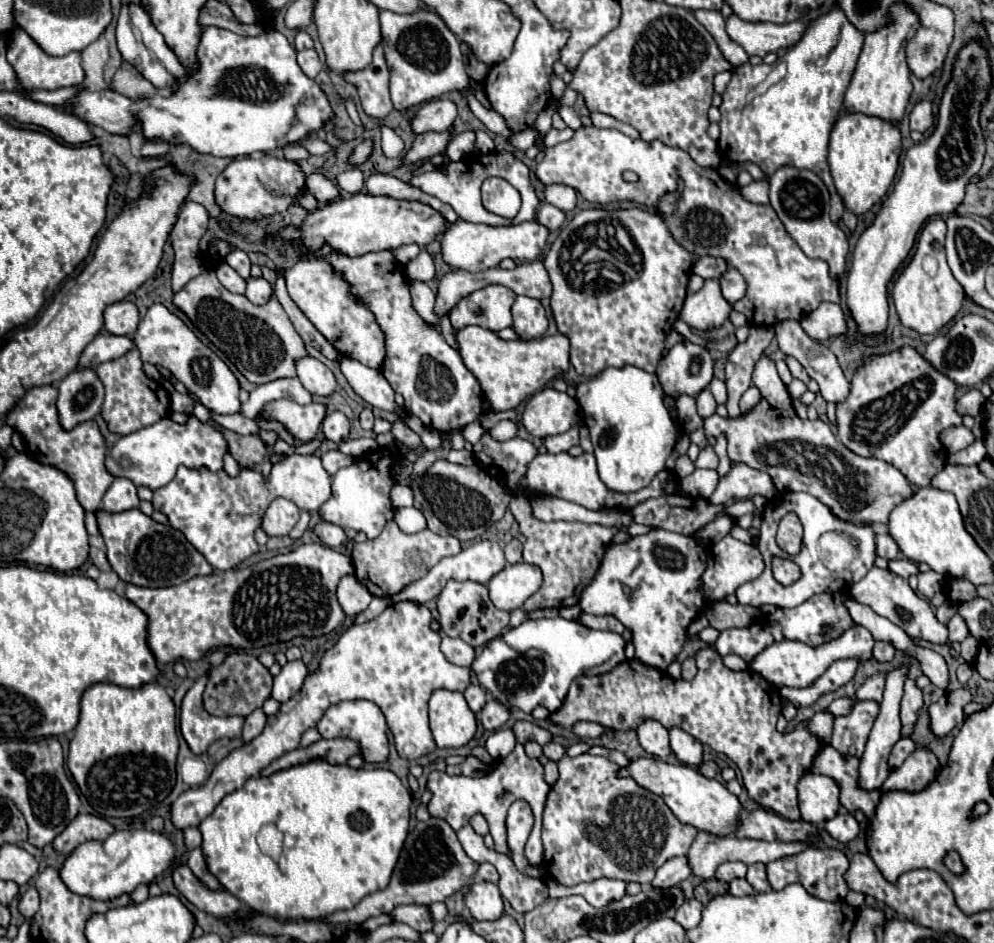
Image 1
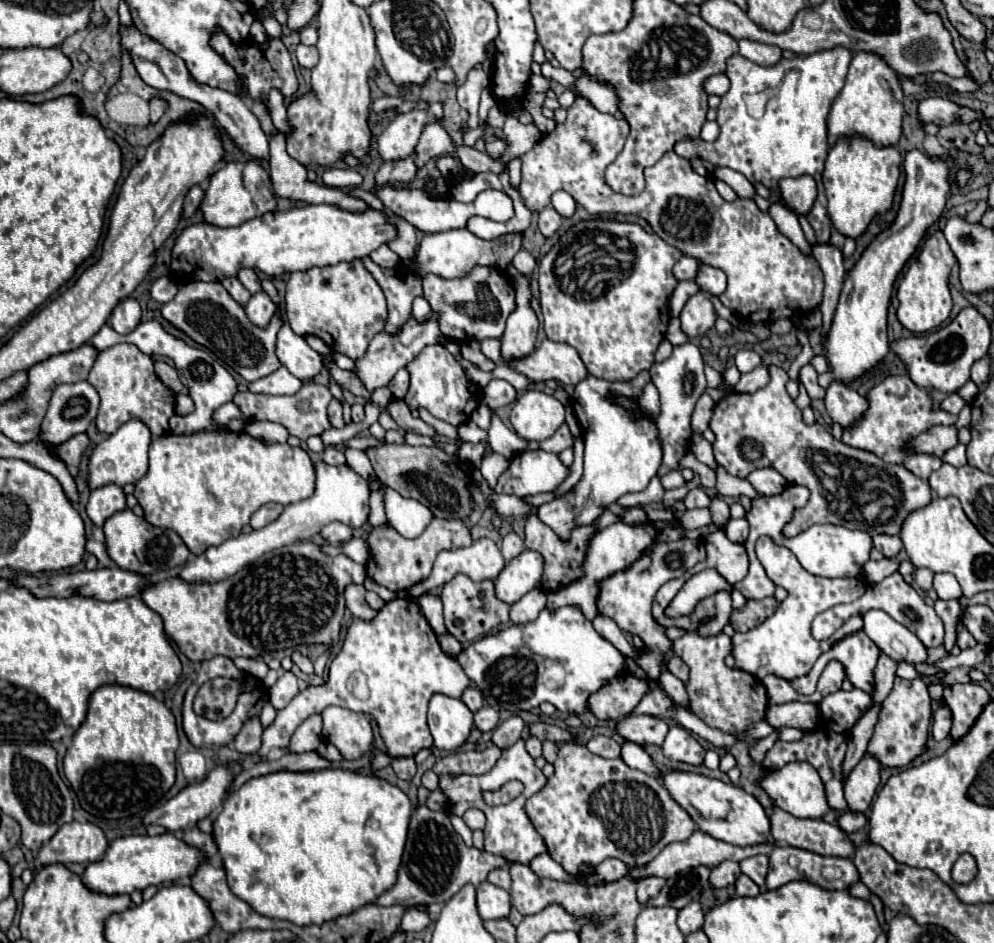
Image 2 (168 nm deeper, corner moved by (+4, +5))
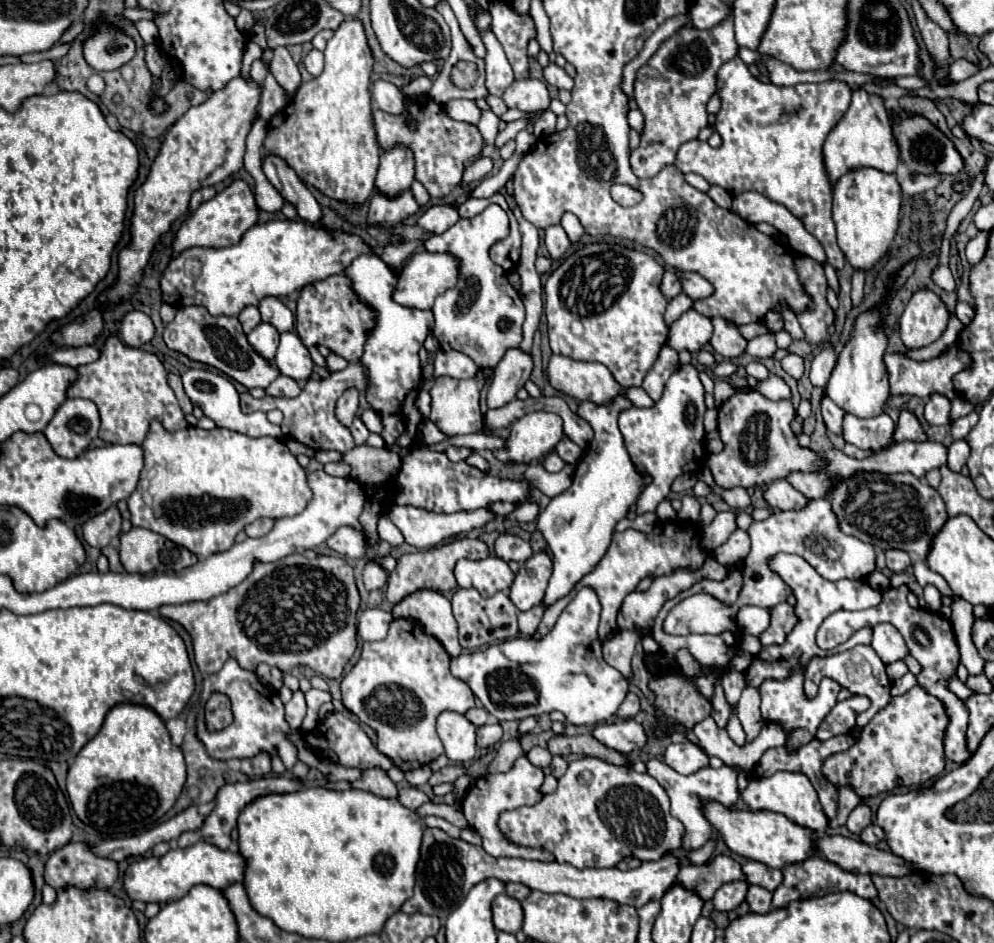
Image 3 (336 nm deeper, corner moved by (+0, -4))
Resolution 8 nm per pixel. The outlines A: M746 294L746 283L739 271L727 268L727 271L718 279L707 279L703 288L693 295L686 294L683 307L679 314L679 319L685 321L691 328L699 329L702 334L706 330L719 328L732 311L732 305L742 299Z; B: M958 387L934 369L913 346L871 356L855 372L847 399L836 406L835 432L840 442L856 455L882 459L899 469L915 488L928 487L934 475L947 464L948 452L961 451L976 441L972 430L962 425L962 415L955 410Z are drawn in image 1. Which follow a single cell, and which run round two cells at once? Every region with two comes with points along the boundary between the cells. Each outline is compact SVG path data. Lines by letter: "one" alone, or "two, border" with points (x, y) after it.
A: two, border (719, 280), (720, 293), (731, 306)
B: two, border (961, 425), (947, 426), (938, 435), (940, 443), (948, 451)

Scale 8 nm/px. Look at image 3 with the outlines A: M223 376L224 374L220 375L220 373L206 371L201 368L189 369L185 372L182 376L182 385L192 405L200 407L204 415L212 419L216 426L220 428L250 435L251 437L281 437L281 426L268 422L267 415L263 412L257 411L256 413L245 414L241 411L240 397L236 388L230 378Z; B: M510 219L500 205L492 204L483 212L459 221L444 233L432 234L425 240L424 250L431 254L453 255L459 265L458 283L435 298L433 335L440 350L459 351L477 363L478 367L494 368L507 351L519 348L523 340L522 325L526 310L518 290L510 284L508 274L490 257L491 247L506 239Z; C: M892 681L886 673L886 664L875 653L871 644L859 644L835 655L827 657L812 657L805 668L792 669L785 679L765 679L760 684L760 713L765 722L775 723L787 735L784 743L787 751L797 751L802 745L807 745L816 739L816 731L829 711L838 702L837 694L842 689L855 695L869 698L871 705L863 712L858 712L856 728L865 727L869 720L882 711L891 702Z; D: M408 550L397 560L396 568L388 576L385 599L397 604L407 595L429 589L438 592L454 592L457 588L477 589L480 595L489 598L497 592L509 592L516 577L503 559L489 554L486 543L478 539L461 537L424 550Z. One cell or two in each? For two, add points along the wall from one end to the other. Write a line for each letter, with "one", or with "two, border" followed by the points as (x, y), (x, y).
A: one
B: one
C: two, border (804, 668), (803, 690), (808, 697), (814, 695), (818, 684), (826, 676), (843, 688)
D: two, border (489, 556), (478, 560), (466, 557), (461, 558), (453, 569), (458, 587)

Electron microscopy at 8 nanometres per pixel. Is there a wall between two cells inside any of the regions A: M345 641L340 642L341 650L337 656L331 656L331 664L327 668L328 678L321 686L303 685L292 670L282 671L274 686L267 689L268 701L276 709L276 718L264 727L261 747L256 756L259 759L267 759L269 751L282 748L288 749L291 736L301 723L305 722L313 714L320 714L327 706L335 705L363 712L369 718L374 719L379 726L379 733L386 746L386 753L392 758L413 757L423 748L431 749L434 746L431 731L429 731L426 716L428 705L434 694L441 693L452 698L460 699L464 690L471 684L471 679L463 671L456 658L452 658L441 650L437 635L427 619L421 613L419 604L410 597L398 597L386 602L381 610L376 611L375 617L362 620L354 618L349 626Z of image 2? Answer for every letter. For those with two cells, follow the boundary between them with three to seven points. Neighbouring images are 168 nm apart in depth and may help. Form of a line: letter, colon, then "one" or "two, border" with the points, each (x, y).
A: two, border (301, 685), (293, 697), (284, 706), (276, 710)

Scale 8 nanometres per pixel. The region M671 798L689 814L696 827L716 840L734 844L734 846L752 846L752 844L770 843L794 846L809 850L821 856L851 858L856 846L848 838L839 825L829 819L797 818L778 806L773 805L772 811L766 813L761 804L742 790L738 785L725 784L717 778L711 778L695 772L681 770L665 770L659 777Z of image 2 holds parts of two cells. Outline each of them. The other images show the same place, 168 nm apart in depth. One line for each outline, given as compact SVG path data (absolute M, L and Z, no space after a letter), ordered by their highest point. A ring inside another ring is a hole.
M681 770L662 771L659 780L671 798L689 814L696 827L712 838L734 846L752 846L772 841L768 813L738 785L725 784L717 778L705 776L703 772L695 774Z
M773 805L772 811L768 813L770 823L771 840L777 845L794 846L802 850L809 850L821 854L821 856L836 856L851 858L856 846L848 838L846 832L839 829L839 825L829 819L805 819L797 818L778 806Z

